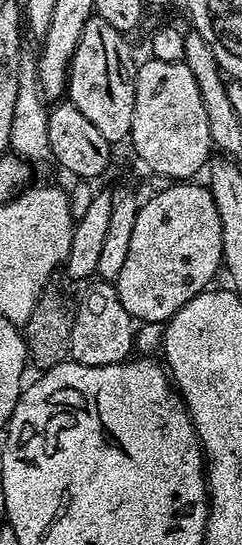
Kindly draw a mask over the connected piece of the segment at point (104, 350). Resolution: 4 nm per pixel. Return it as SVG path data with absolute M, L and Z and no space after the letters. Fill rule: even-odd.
M98 278L83 288L86 289L83 290L82 297L76 300L74 308L70 360L84 366L121 364L133 353L130 351L134 348L135 321L128 310L124 310L124 302L120 302L117 287L111 281Z

